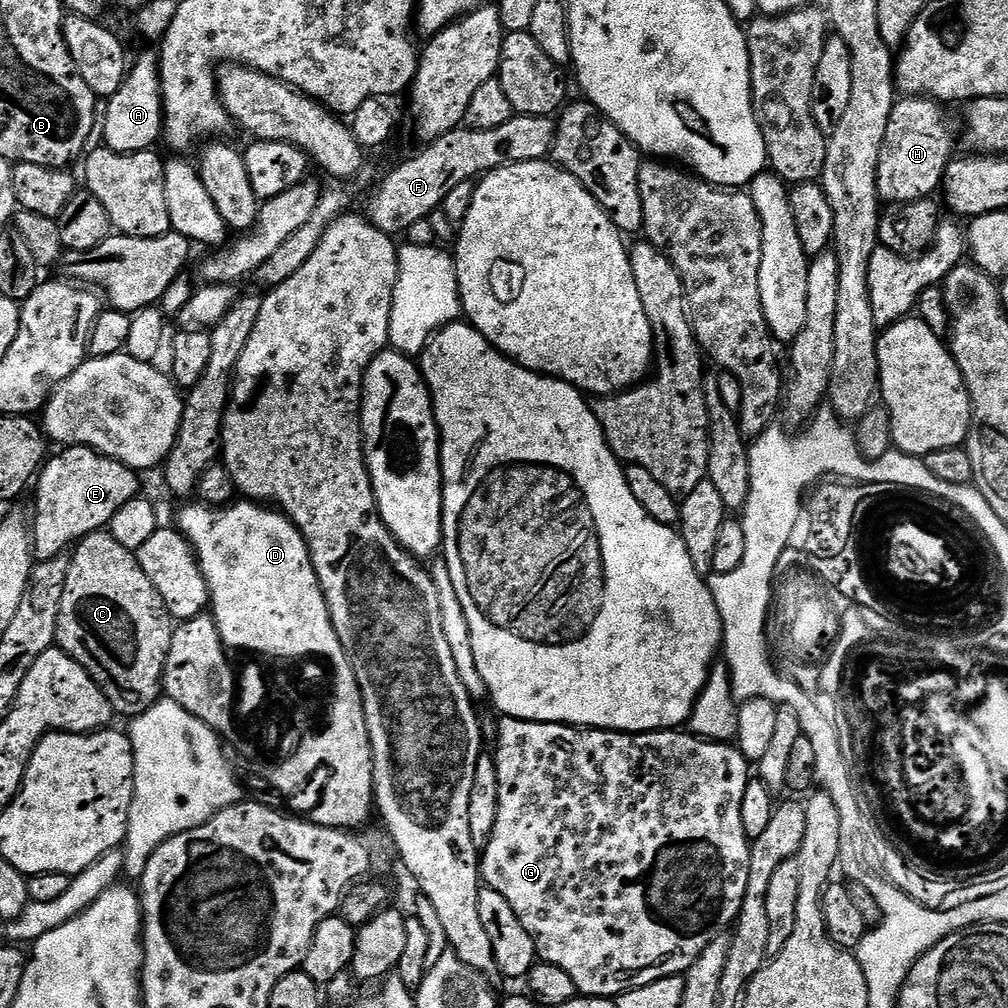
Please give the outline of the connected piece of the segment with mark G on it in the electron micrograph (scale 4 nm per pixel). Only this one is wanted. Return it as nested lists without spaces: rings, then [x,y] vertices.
[[[504,716],[501,721],[500,729],[496,732],[496,752],[494,751],[498,770],[498,818],[494,821],[494,834],[489,838],[488,845],[482,849],[480,878],[487,887],[498,890],[498,894],[502,894],[502,898],[506,898],[506,902],[510,902],[514,914],[518,914],[518,922],[522,922],[522,926],[526,926],[526,934],[530,934],[530,938],[534,938],[537,957],[550,966],[562,966],[562,970],[566,970],[570,974],[570,978],[574,978],[574,986],[580,996],[615,998],[635,988],[650,986],[650,982],[658,982],[667,976],[679,976],[687,972],[688,967],[698,958],[698,954],[702,954],[702,950],[706,950],[706,946],[710,946],[710,942],[714,942],[714,938],[721,935],[722,929],[728,930],[735,925],[740,908],[745,904],[744,895],[748,889],[752,845],[742,826],[742,797],[746,794],[746,786],[750,779],[750,773],[748,773],[750,761],[742,755],[735,743],[701,740],[695,734],[689,734],[687,731],[684,733],[684,730],[614,732],[606,728],[578,728],[571,724],[539,724],[533,720],[516,720],[513,716]]]

